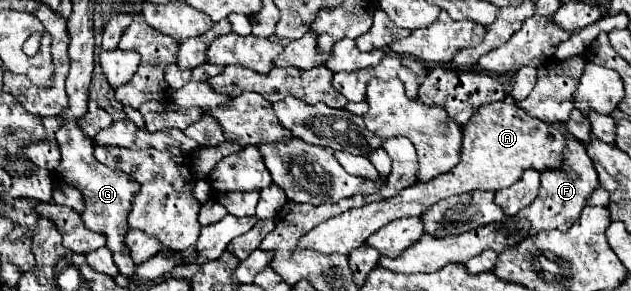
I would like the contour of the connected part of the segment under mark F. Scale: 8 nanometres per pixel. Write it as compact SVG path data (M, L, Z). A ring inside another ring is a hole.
M567 139L565 165L557 171L541 173L541 181L543 181L543 189L539 191L535 201L529 207L525 207L523 211L519 211L515 217L505 219L511 223L527 219L529 221L529 235L537 235L539 231L547 231L547 229L567 231L573 223L577 223L581 209L587 205L589 195L593 195L593 191L597 191L597 187L599 187L599 179L597 179L597 171L593 167L593 161L589 159L585 145L577 139Z

